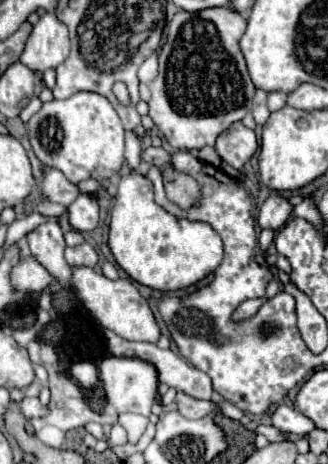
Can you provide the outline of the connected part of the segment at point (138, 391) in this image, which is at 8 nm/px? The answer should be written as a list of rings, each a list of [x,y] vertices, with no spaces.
[[[106,357],[100,363],[100,381],[110,405],[118,409],[118,413],[140,413],[144,417],[150,415],[150,407],[158,395],[158,373],[154,365],[142,361],[138,357]]]

